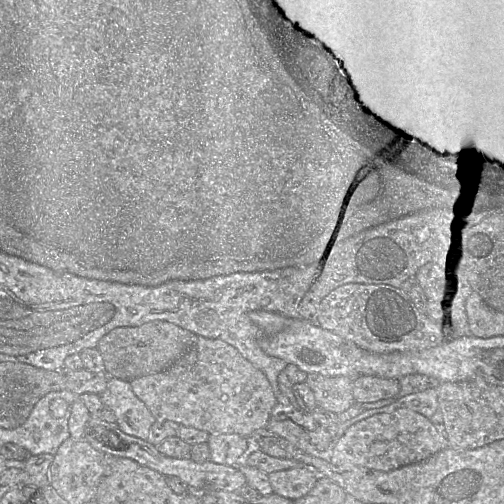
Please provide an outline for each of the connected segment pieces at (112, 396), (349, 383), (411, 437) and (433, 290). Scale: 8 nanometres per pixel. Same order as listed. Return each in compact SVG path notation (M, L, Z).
M110 377L99 397L114 412L120 430L147 441L150 428L156 420L135 395L130 382Z
M309 373L305 382L313 391L318 407L340 414L356 403L353 395L354 380L348 376Z
M411 409L373 415L351 426L334 447L330 462L352 464L378 471L392 471L421 462L449 447L430 419Z
M428 263L414 276L428 300L446 303L451 298L453 283L450 275L441 265Z

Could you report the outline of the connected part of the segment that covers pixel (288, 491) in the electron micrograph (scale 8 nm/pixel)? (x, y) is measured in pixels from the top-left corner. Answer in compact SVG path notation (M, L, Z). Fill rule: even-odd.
M304 465L272 472L268 476L273 493L292 501L306 495L319 478L316 472Z

